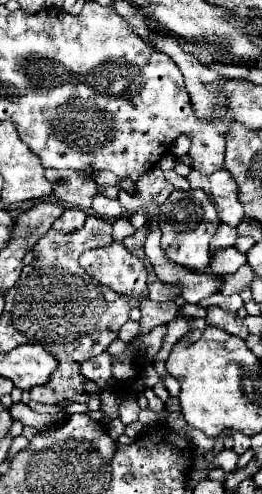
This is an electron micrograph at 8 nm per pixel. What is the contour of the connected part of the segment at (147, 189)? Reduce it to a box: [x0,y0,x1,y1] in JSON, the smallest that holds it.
[119,167,173,213]

